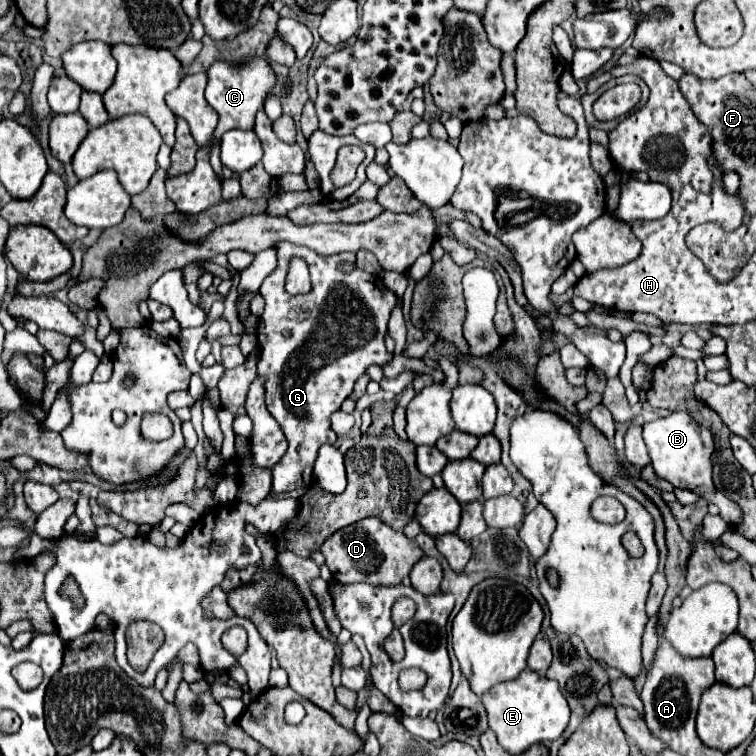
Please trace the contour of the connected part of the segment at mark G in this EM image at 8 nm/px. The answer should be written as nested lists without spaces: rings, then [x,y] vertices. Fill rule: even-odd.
[[[277,242],[275,250],[277,266],[259,290],[265,296],[265,312],[257,328],[261,350],[257,374],[265,378],[267,410],[279,422],[281,430],[285,430],[289,448],[272,468],[271,495],[311,486],[317,448],[321,444],[335,444],[337,438],[331,430],[331,414],[341,408],[369,366],[391,362],[391,354],[385,348],[385,334],[391,312],[399,304],[399,298],[385,288],[381,276],[361,268],[353,268],[351,272],[339,270],[341,262],[355,266],[353,252],[319,256],[291,242]],[[293,256],[303,258],[311,272],[311,292],[301,296],[289,296],[283,288],[285,264]]]

